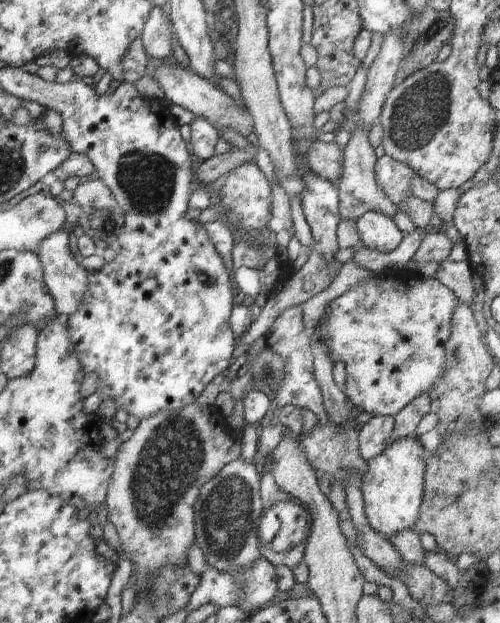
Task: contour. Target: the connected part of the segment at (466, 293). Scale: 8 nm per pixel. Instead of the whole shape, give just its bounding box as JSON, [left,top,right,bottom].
[434,261,475,303]

